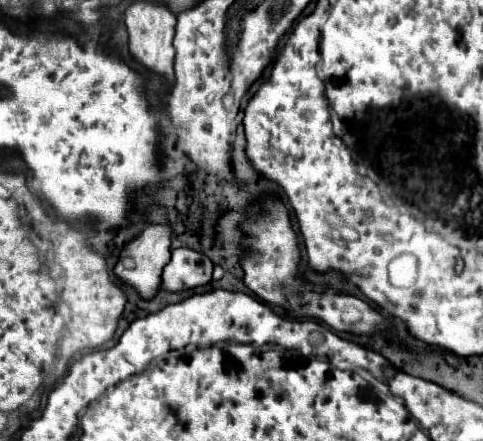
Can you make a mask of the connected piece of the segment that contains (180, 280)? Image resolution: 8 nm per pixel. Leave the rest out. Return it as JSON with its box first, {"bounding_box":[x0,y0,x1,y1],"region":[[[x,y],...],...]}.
{"bounding_box":[162,249,212,293],"region":[[[174,249],[170,263],[164,267],[162,285],[174,293],[202,287],[212,279],[212,267],[212,261],[194,249]]]}

